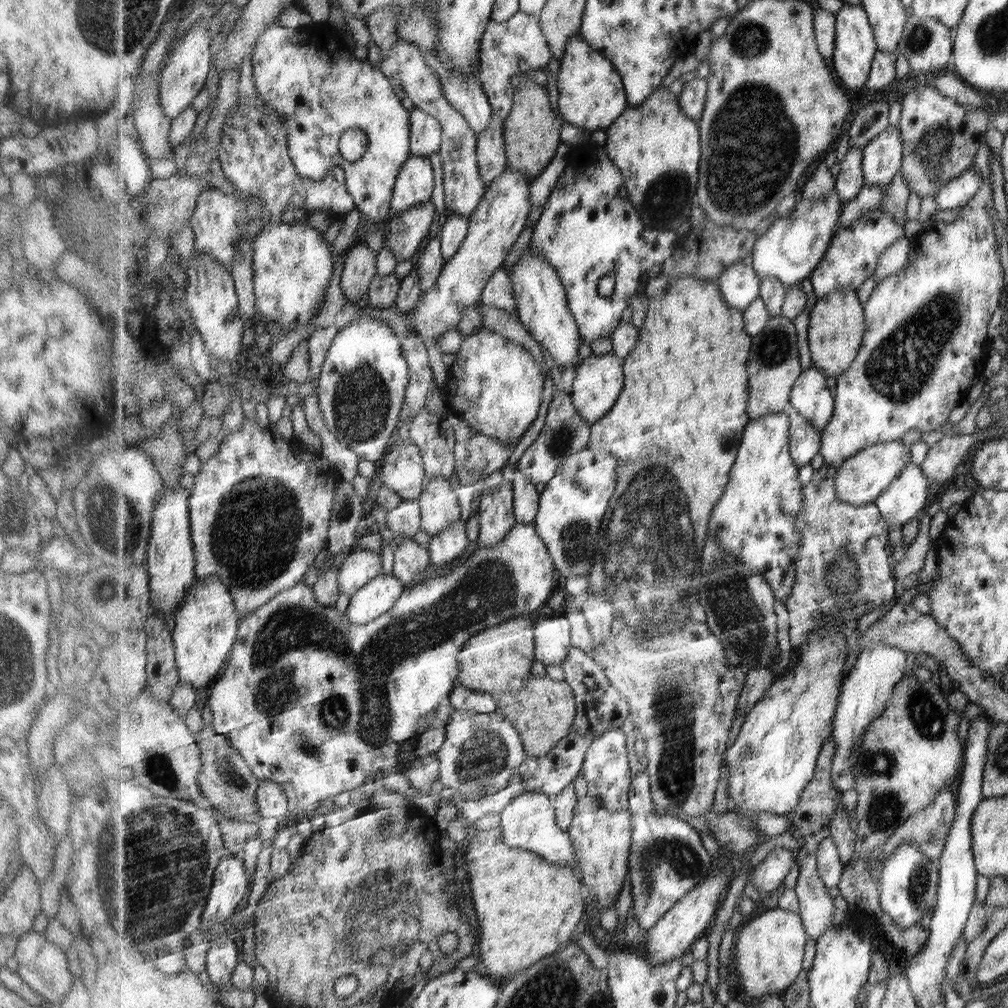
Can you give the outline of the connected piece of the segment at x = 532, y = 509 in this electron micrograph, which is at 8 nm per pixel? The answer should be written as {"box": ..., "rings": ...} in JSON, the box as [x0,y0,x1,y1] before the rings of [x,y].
{"box":[513,470,541,523],"rings":[[[519,470],[514,472],[513,485],[517,522],[534,523],[539,514],[541,493],[535,484],[529,482],[529,477]]]}

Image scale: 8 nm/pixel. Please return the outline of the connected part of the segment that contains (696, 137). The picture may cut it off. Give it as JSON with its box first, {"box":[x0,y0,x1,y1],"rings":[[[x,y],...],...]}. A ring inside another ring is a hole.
{"box":[605,89,702,230],"rings":[[[657,89],[643,103],[628,107],[606,130],[605,148],[609,156],[624,173],[626,187],[633,206],[649,228],[658,230],[677,230],[691,216],[691,208],[696,202],[695,190],[699,180],[699,162],[702,156],[700,125],[697,119],[689,118],[680,107],[678,97],[668,89]]]}

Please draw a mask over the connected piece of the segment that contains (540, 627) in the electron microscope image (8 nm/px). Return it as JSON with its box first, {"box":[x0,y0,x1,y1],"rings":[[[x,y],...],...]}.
{"box":[535,614,571,666],"rings":[[[565,614],[557,617],[535,617],[536,660],[544,666],[562,666],[568,659],[571,646],[570,620]]]}

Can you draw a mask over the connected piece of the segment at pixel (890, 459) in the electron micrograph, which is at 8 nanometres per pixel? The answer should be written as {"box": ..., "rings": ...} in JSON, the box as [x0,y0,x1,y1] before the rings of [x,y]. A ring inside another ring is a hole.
{"box":[835,440,911,506],"rings":[[[901,440],[868,446],[837,470],[835,478],[838,497],[853,506],[874,503],[892,486],[893,482],[901,477],[901,473],[905,471],[905,465],[911,462],[911,447],[905,446]]]}

